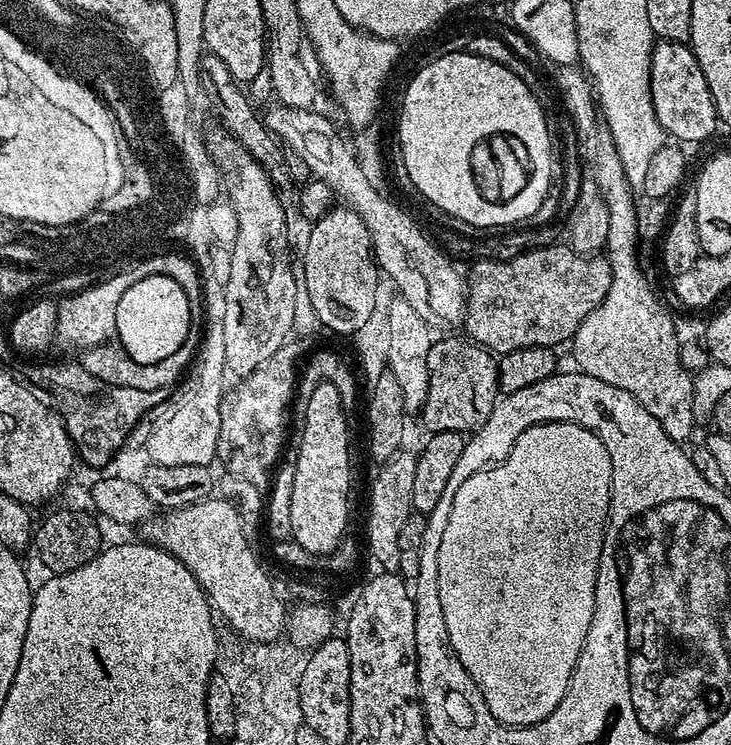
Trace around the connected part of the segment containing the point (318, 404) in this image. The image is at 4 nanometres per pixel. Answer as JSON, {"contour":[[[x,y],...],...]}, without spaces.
{"contour":[[[322,382],[307,403],[305,424],[299,429],[300,449],[294,455],[294,491],[290,497],[291,539],[317,558],[331,554],[345,539],[348,495],[352,492],[352,456],[348,453],[350,425],[343,413],[338,386]]]}

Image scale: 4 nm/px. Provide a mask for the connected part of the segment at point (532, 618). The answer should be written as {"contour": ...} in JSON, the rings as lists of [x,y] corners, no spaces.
{"contour":[[[536,424],[530,430],[526,430],[526,434],[522,434],[522,438],[518,438],[518,442],[514,442],[514,450],[510,450],[510,454],[501,464],[494,464],[491,468],[483,468],[480,472],[475,472],[458,489],[458,494],[454,494],[454,506],[450,506],[450,518],[446,522],[446,530],[442,530],[442,546],[438,546],[438,595],[442,598],[442,611],[446,614],[446,630],[450,634],[450,642],[454,646],[462,666],[466,666],[470,678],[474,678],[474,682],[480,688],[482,698],[486,698],[486,706],[490,710],[490,714],[494,714],[494,718],[498,718],[504,724],[510,724],[514,728],[525,728],[531,724],[542,722],[555,710],[558,702],[562,702],[562,698],[566,694],[568,684],[572,681],[572,671],[576,669],[580,651],[586,642],[586,634],[590,630],[590,622],[594,618],[596,575],[598,574],[600,555],[604,545],[604,529],[608,526],[608,508],[611,504],[612,467],[610,466],[610,454],[606,454],[606,446],[602,446],[602,442],[597,438],[595,432],[586,430],[577,424]]]}

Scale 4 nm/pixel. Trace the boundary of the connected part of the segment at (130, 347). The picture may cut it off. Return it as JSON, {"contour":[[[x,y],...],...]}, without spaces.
{"contour":[[[165,276],[142,278],[142,282],[127,287],[126,294],[117,300],[118,310],[114,315],[119,347],[136,363],[153,364],[170,358],[189,339],[188,327],[194,320],[186,294],[182,294],[182,288],[172,278]]]}

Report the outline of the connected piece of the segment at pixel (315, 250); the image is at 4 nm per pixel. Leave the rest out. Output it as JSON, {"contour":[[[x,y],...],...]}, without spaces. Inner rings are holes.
{"contour":[[[333,206],[311,225],[304,244],[302,282],[310,292],[311,305],[321,325],[332,332],[355,334],[370,324],[376,308],[376,276],[372,243],[366,222],[347,206]]]}

